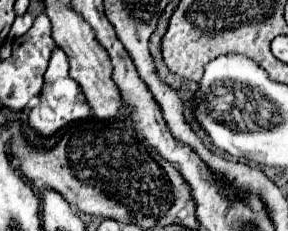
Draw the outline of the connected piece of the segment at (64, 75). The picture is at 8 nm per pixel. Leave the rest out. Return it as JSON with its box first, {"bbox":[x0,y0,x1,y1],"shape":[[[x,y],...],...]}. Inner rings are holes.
{"bbox":[28,47,92,139],"shape":[[[56,47],[52,51],[50,65],[48,65],[48,71],[44,75],[44,87],[42,87],[38,97],[40,97],[40,103],[34,105],[28,111],[28,125],[42,139],[50,139],[52,135],[56,135],[68,123],[90,121],[92,119],[92,109],[90,109],[88,101],[84,99],[84,93],[80,91],[80,85],[68,75],[68,57],[60,47]]]}

